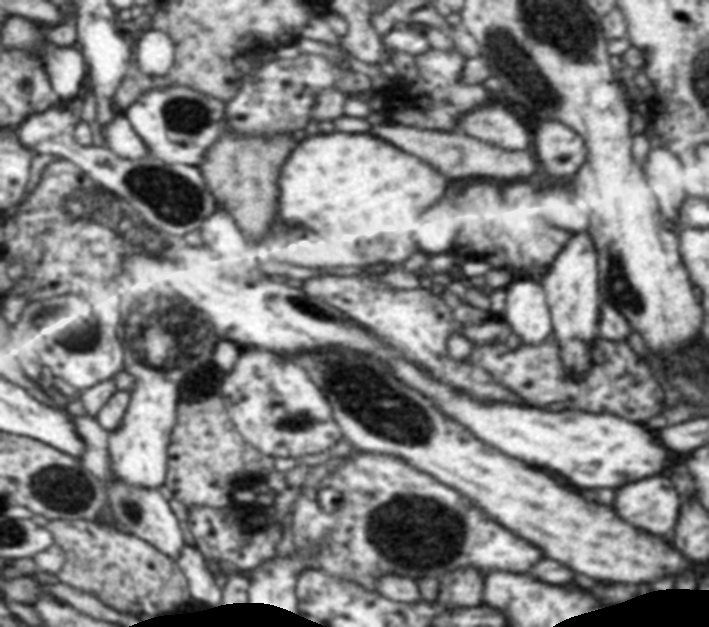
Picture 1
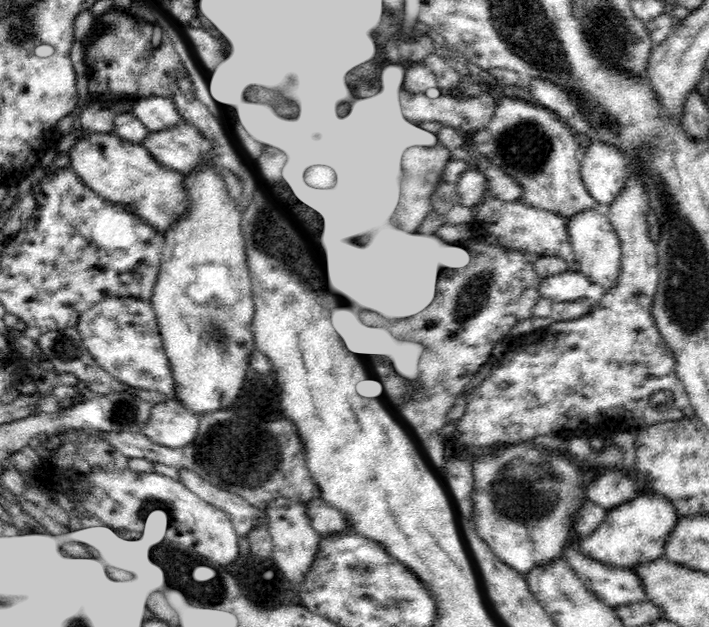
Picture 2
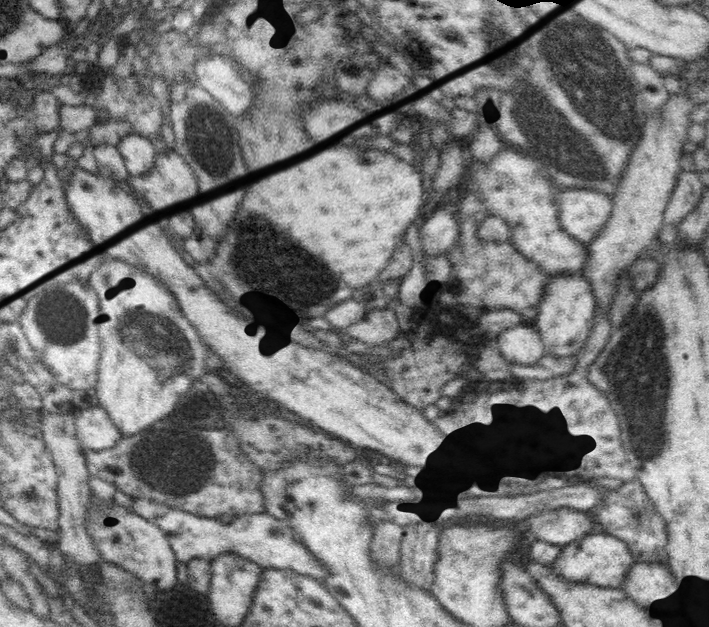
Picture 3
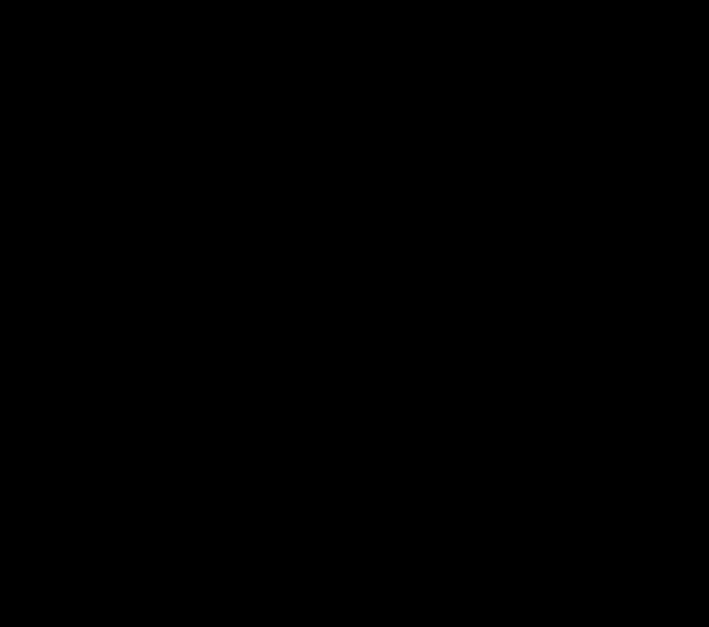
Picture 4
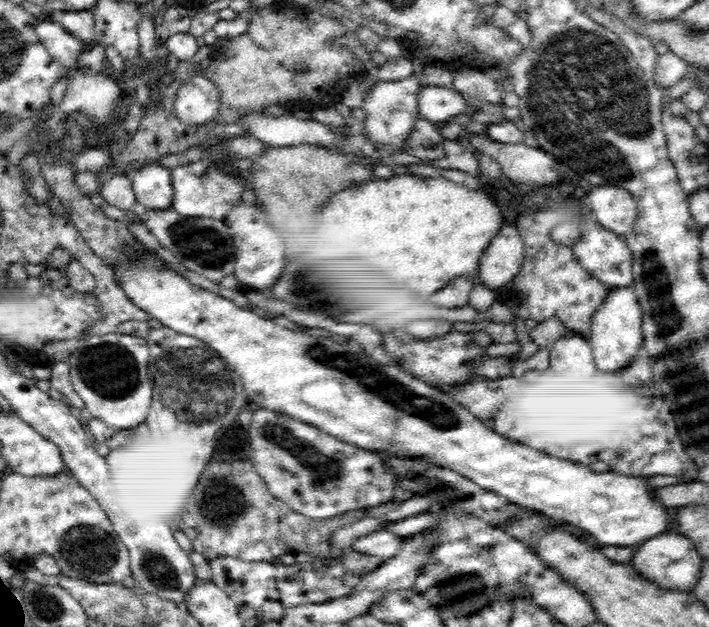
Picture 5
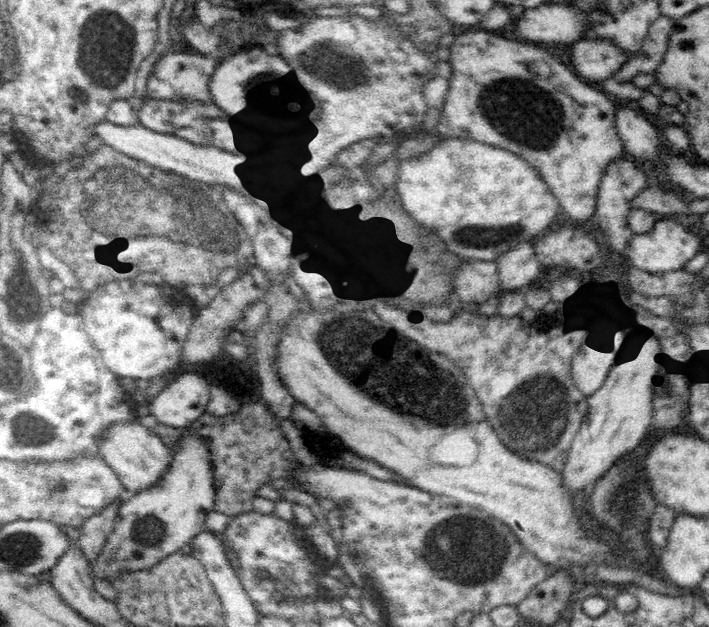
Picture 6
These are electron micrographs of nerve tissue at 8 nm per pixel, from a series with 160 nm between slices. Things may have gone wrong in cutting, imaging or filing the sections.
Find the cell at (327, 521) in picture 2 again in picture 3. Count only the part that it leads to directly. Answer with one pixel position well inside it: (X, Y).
(261, 538)

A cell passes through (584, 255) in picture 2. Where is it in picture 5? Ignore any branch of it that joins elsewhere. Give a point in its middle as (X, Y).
(615, 331)

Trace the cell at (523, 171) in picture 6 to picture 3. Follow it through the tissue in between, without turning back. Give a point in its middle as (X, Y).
(308, 232)

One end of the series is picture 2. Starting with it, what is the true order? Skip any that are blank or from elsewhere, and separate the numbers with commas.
2, 3, 5, 1, 6

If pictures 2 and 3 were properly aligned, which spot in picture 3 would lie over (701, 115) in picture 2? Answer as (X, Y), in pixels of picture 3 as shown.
(687, 175)

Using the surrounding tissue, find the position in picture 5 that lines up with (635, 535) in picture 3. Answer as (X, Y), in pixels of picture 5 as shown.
(691, 532)

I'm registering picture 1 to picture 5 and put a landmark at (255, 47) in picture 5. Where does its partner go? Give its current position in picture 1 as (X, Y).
(204, 1)

